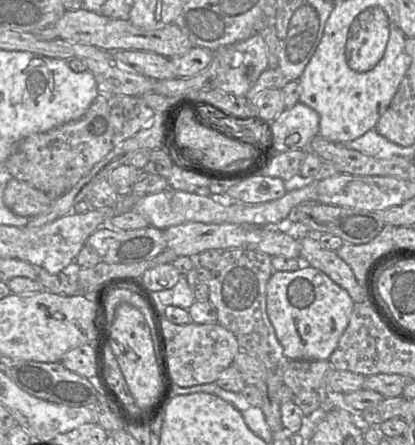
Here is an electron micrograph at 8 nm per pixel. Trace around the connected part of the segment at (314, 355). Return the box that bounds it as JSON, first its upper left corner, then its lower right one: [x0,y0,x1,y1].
[266,263,354,360]

